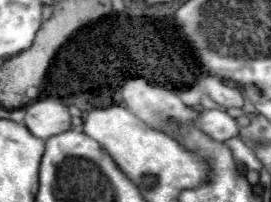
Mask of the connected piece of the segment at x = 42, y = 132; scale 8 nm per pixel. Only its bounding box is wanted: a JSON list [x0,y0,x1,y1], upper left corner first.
[24,98,72,140]

